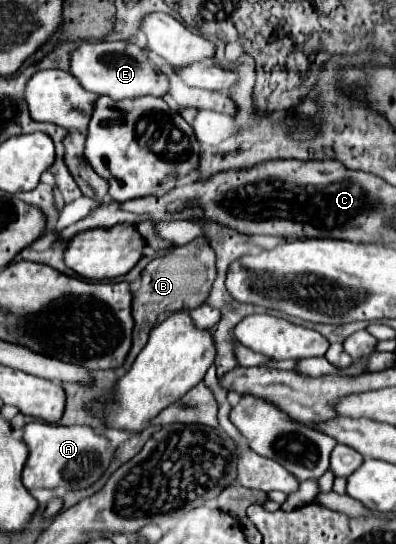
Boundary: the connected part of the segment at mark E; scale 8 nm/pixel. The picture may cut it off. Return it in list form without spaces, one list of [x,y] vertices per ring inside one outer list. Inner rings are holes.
[[[85,42],[71,54],[71,74],[81,86],[95,94],[107,94],[115,100],[139,98],[145,94],[165,96],[169,90],[169,78],[161,68],[133,42]]]

